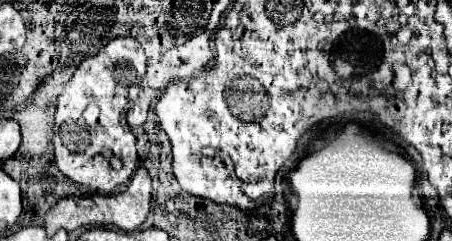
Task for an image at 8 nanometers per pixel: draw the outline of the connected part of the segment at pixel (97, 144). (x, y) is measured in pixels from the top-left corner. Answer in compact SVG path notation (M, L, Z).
M116 37L98 55L78 65L74 77L58 97L54 123L56 167L68 179L108 193L122 187L136 171L136 139L124 123L124 111L132 97L130 87L140 87L144 73L146 57L140 43L132 37Z

